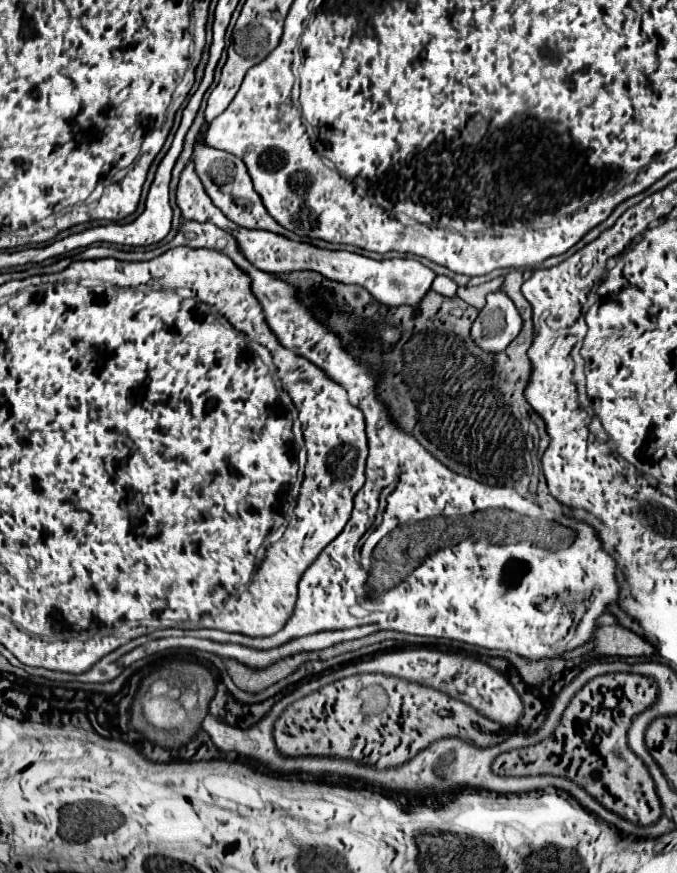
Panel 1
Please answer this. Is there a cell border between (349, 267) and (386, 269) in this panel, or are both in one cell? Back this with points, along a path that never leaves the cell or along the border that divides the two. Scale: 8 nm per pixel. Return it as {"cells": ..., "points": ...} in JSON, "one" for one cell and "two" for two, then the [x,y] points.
{"cells":"one","points":[[366,266]]}

